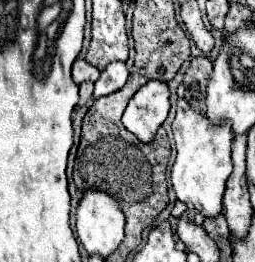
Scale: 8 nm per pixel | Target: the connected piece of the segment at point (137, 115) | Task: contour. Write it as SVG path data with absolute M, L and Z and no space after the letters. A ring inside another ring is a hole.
M147 81L129 101L123 125L139 141L151 143L169 113L169 87L163 81Z

